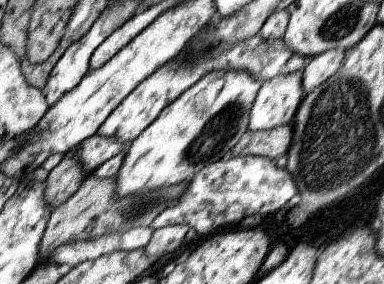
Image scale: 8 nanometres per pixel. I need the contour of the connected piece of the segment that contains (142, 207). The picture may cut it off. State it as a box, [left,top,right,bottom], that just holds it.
[39,174,189,260]

